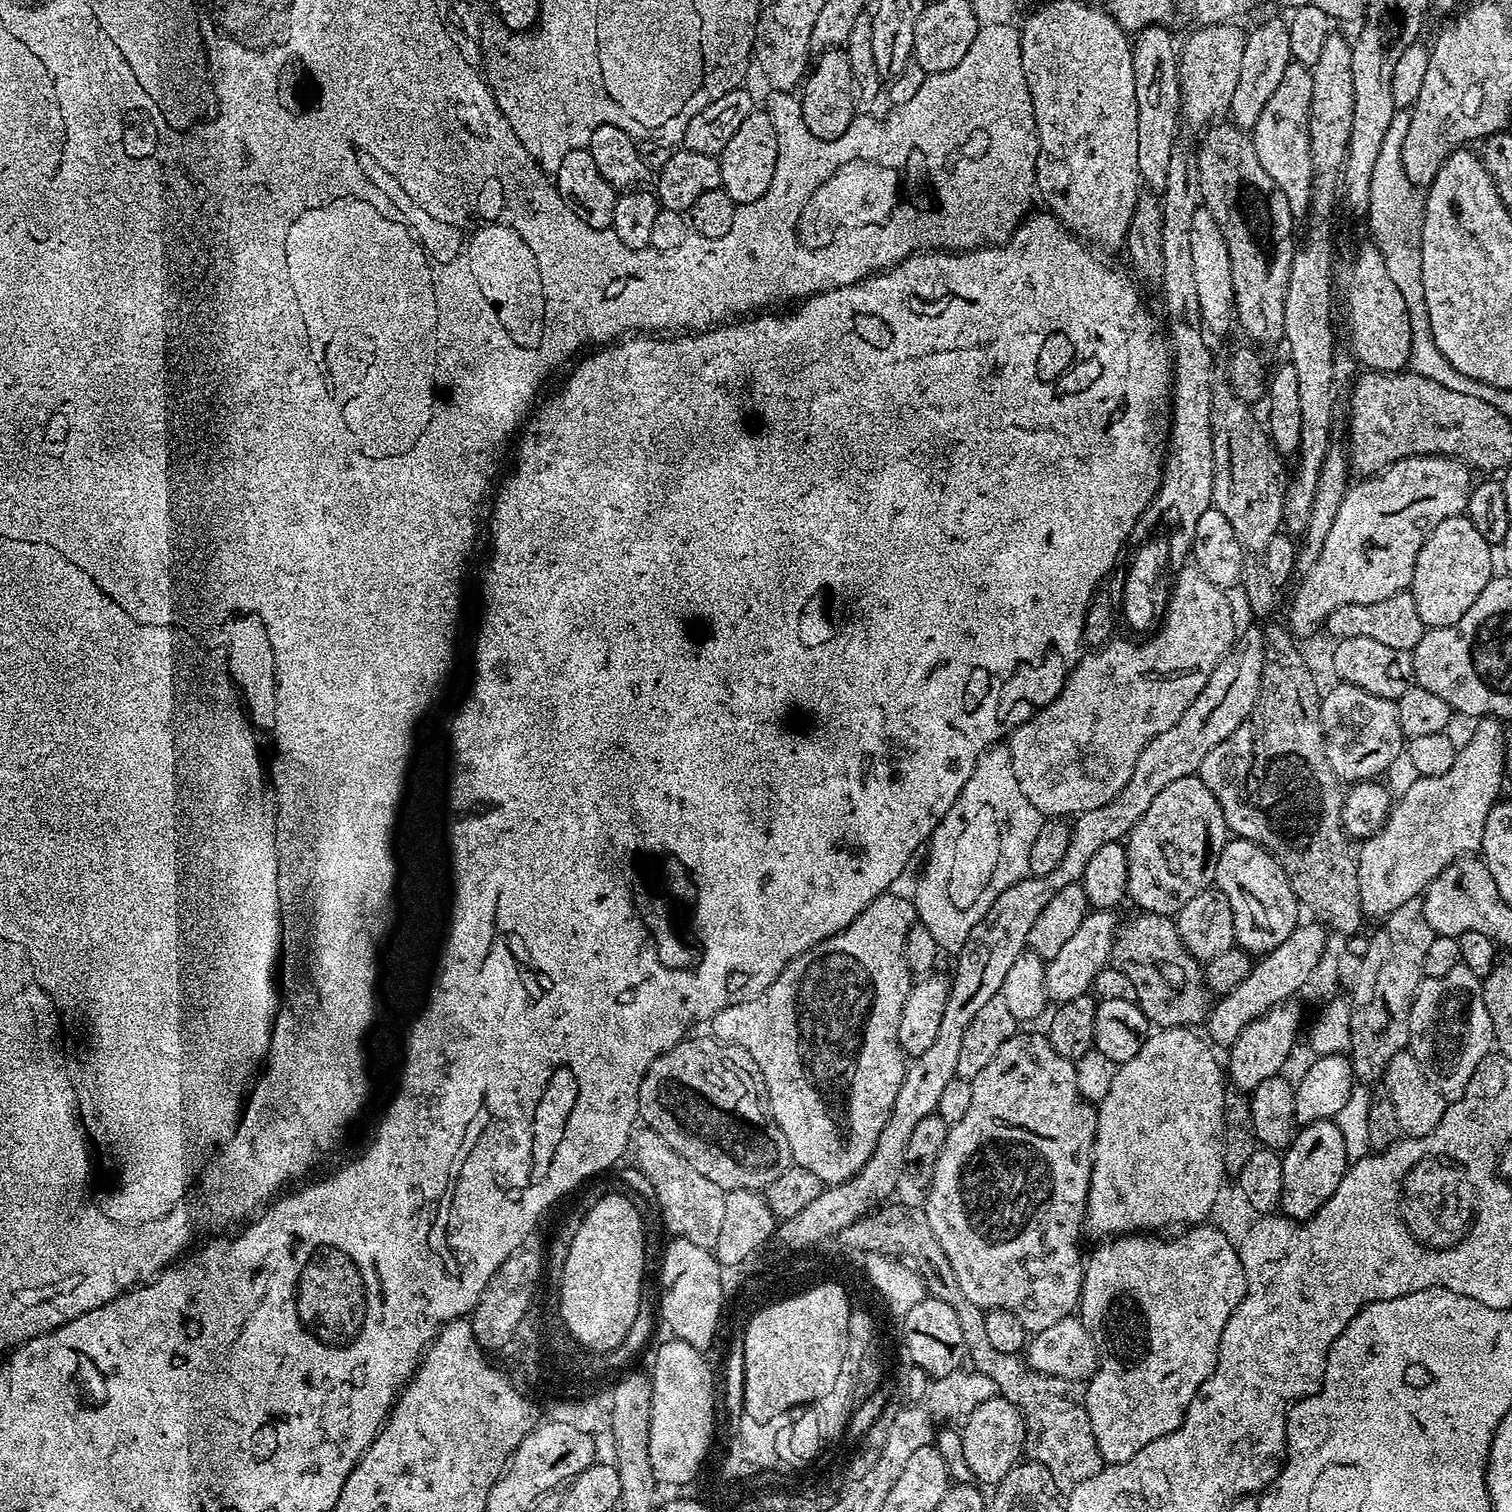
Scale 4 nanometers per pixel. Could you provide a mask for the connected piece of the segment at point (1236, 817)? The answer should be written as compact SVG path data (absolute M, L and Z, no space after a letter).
M1246 722L1242 726L1238 726L1238 730L1234 730L1234 734L1230 734L1230 738L1218 742L1218 746L1214 746L1214 750L1210 750L1210 754L1206 754L1206 758L1202 758L1202 766L1198 775L1200 781L1210 790L1210 794L1214 794L1218 806L1222 806L1222 814L1226 818L1229 833L1241 840L1260 842L1266 836L1266 816L1250 799L1253 754L1252 725Z

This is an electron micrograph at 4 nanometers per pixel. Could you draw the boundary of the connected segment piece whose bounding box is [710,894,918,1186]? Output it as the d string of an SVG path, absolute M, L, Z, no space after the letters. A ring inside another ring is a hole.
M885 894L874 898L874 902L870 902L870 906L866 906L866 910L862 910L862 914L858 914L858 918L850 922L850 926L846 926L838 934L826 938L818 946L806 950L801 956L790 961L782 970L782 974L778 974L778 978L774 978L774 982L770 982L766 990L762 990L762 994L746 1002L738 1002L734 1006L726 1006L726 1010L713 1016L710 1021L711 1035L721 1044L730 1044L743 1052L760 1077L764 1079L772 1116L776 1120L776 1125L782 1130L782 1134L786 1134L786 1142L790 1142L795 1167L810 1170L810 1174L818 1174L821 1185L824 1186L842 1184L862 1170L865 1162L872 1157L872 1152L888 1121L888 1115L892 1113L894 1098L898 1098L898 1090L902 1086L906 1057L898 1042L898 1018L902 1016L903 1003L906 1002L907 994L914 983L914 976L909 971L904 957L904 947L907 932L913 924L917 923L918 917L916 905L909 897L907 900L904 896L892 895Z

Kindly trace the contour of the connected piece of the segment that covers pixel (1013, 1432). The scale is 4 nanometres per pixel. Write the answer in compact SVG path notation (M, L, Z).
M997 1394L988 1401L982 1402L963 1421L959 1429L962 1450L966 1453L966 1466L970 1466L973 1481L981 1485L994 1486L999 1480L1006 1478L1006 1474L1010 1474L1012 1467L1021 1463L1022 1453L1026 1448L1025 1431L1024 1415L1003 1396Z

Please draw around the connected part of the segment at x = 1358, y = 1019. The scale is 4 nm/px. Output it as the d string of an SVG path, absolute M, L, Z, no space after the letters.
M1420 898L1402 902L1398 910L1383 917L1381 924L1384 925L1373 934L1368 949L1362 952L1362 970L1350 988L1352 1074L1359 1083L1361 1080L1367 1086L1383 1081L1390 1058L1408 1048L1410 1010L1424 976L1422 958L1426 958L1426 949L1434 935L1424 917L1424 901Z

